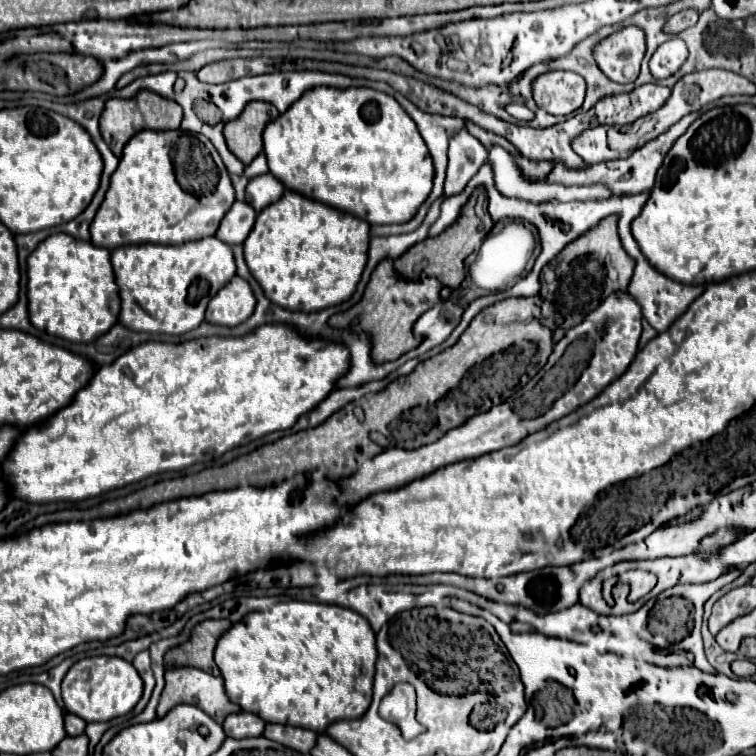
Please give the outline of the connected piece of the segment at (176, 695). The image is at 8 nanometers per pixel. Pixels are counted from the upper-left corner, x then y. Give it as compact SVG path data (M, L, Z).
M176 667L176 669L166 671L166 687L164 687L160 703L158 703L158 717L164 717L174 705L180 705L180 703L198 705L204 713L210 713L210 717L214 717L218 723L222 723L226 715L242 711L236 703L232 703L226 697L222 677L214 677L214 675L204 673L204 671L196 669L196 667Z

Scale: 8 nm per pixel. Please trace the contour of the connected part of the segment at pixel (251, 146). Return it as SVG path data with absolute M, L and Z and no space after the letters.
M254 101L242 111L236 121L224 125L224 139L228 143L228 149L244 165L252 163L252 159L262 151L262 131L268 123L268 105L262 101Z

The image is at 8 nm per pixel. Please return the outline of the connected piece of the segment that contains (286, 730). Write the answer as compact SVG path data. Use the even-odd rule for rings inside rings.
M268 723L264 729L264 735L270 737L272 741L278 741L294 751L300 753L310 753L310 749L318 741L318 733L302 727L292 727L292 725L272 725Z

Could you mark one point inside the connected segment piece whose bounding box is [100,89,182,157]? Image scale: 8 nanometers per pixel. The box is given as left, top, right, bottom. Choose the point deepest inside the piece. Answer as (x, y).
(123, 118)

